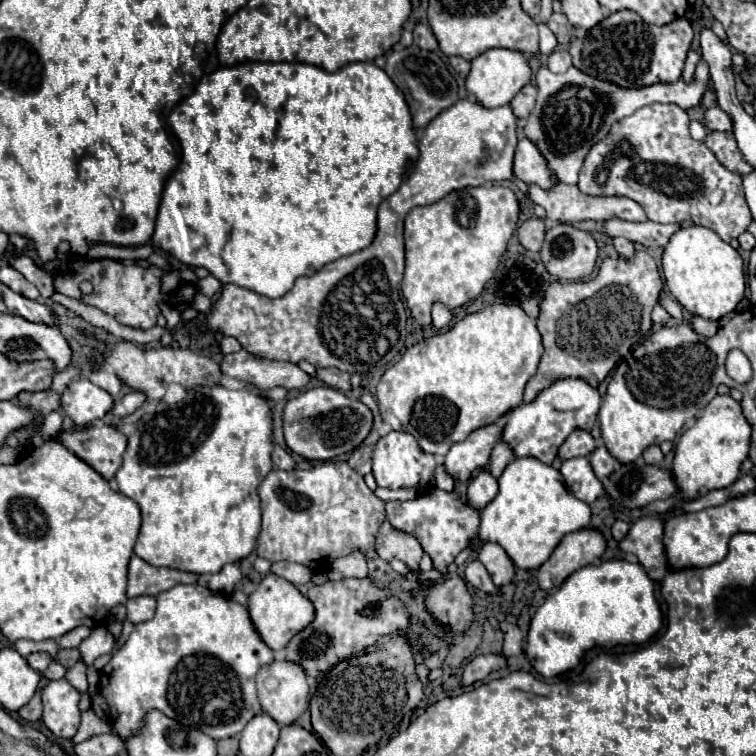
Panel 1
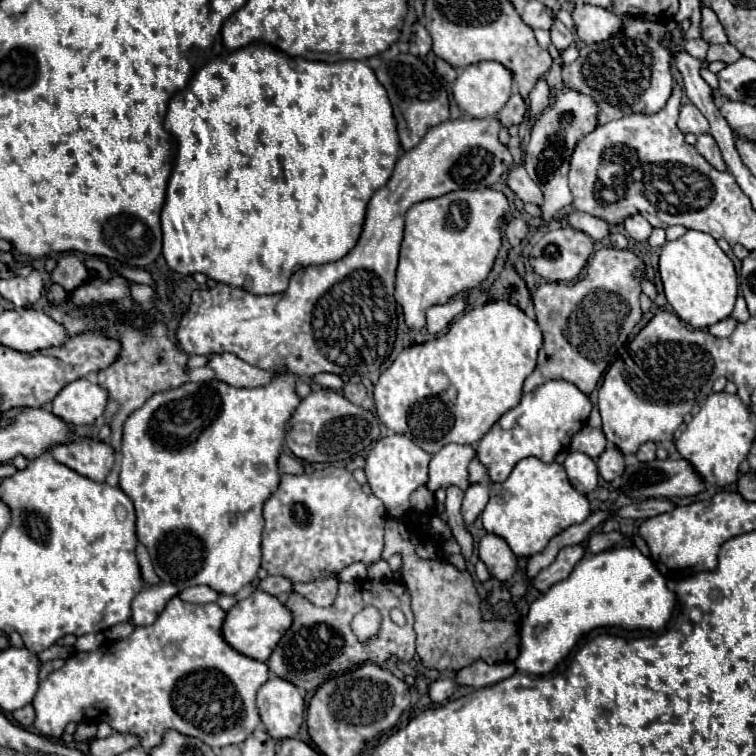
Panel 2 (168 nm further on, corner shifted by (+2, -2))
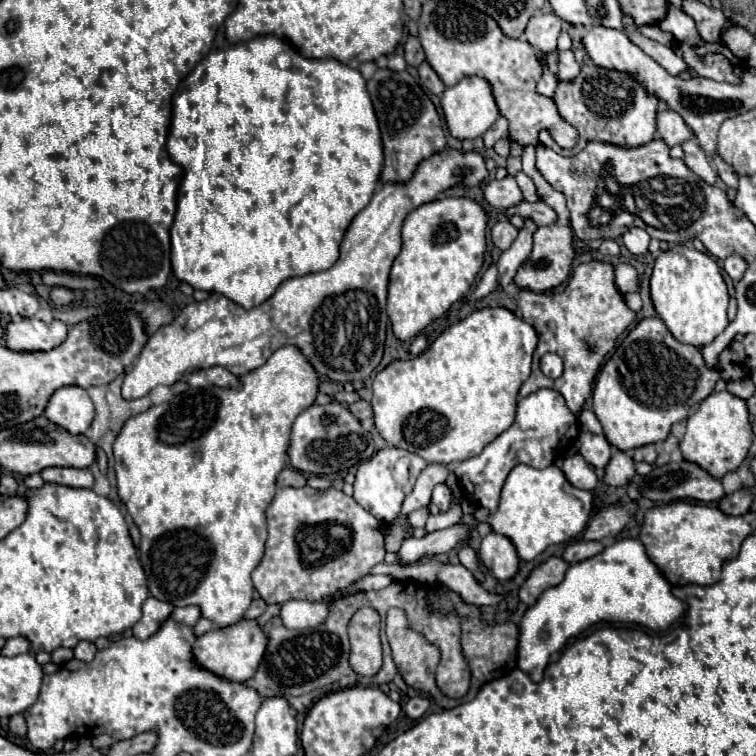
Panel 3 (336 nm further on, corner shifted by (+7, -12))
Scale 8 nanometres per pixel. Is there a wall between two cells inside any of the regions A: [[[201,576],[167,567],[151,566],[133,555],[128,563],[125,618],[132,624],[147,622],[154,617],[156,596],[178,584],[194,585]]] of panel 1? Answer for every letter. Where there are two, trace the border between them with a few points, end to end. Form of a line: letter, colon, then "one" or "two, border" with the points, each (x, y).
A: two, border (154, 597), (142, 594), (127, 599)

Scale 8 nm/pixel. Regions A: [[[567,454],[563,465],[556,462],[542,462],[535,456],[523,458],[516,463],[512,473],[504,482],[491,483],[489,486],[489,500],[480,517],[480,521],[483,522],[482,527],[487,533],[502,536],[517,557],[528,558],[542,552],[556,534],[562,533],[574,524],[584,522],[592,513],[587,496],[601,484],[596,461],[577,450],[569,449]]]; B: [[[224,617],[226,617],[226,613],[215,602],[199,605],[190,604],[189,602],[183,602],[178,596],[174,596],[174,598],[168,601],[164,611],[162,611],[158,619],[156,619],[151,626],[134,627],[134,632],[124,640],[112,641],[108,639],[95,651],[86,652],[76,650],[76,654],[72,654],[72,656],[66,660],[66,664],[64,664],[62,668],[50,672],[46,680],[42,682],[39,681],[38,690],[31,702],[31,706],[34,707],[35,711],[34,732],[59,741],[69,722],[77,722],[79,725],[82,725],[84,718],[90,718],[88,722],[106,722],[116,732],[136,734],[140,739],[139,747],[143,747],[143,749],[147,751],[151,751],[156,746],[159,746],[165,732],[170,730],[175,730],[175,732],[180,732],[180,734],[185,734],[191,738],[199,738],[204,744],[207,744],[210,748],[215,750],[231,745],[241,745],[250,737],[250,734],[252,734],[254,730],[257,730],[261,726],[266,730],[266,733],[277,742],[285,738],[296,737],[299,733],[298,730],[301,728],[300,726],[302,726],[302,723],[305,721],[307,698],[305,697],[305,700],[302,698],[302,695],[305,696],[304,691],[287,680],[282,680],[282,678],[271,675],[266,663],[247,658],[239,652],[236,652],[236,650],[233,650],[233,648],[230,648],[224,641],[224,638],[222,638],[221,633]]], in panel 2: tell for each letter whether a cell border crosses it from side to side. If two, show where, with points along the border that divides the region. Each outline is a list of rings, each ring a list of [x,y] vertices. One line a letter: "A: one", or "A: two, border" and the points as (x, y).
A: two, border (563, 465), (569, 483), (587, 495)
B: two, border (271, 676), (256, 692), (256, 706), (262, 725)

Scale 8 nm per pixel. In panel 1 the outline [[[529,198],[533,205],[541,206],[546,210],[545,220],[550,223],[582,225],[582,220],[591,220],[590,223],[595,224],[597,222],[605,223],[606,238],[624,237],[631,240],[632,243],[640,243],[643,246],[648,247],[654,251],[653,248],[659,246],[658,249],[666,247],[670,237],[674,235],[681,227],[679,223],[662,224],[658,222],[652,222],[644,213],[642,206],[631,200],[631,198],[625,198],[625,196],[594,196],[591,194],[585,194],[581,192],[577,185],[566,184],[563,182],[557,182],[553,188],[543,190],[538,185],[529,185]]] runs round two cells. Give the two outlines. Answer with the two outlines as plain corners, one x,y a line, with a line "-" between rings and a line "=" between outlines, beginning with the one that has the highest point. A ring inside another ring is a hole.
557,182
553,188
543,190
538,185
529,185
529,198
533,205
541,206
546,210
545,220
550,223
582,225
582,220
591,220
590,223
595,224
597,222
606,223
611,218
624,220
628,222
642,223
649,220
644,213
642,206
631,200
631,198
625,198
625,196
594,196
591,194
585,194
581,192
577,185
566,184
563,182
=
611,218
605,223
606,238
624,237
631,240
632,243
640,243
654,251
653,248
659,246
658,249
666,247
670,237
680,229
679,223
662,224
646,220
646,222
635,223
616,218

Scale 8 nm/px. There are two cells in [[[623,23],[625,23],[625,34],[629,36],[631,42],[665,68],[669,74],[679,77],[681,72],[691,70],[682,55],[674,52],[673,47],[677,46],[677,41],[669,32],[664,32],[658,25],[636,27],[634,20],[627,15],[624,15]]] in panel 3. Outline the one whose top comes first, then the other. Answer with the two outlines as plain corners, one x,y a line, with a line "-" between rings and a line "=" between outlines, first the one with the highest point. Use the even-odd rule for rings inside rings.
624,15
623,23
625,23
625,34
629,36
631,42
635,43
637,47
641,48
647,56
653,58
657,64
660,64
669,74
679,77
681,72
689,72
690,66
685,63
682,55
676,54
674,49
664,44
660,44
655,40
651,40
642,36
641,33
636,31
636,25
632,18
=
642,25
636,27
636,31
641,33
642,36
655,40
660,44
664,44
665,46
672,48
677,46
677,41
674,39
673,35
671,35
669,32
664,32
658,25

